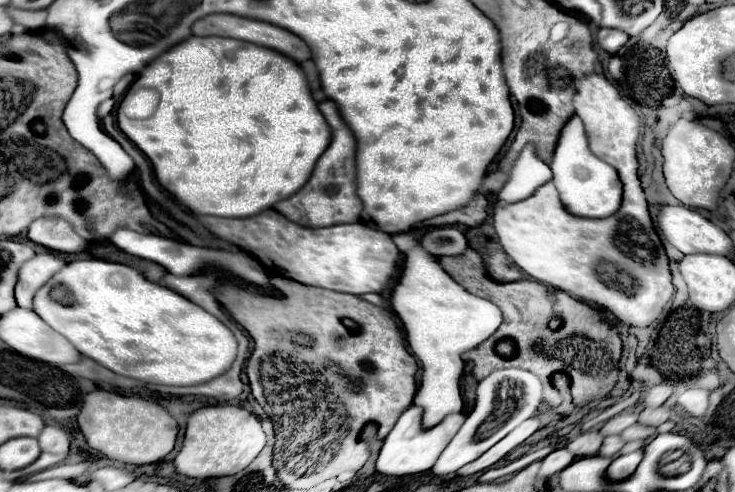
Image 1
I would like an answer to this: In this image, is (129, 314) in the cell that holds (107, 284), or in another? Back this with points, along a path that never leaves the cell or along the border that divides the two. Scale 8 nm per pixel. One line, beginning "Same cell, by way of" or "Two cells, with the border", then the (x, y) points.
Same cell, by way of (114, 299)

